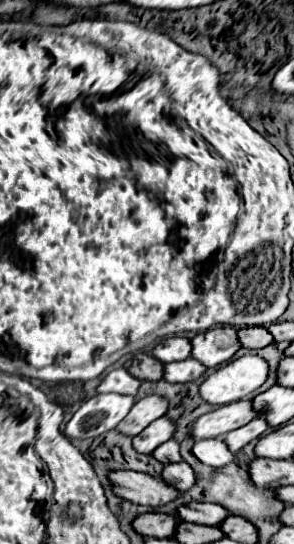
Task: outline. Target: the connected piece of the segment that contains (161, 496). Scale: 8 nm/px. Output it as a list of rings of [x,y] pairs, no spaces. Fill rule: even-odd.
[[[111,471],[107,477],[117,497],[137,505],[159,507],[179,495],[177,489],[165,485],[165,481],[159,481],[159,477],[149,477],[137,471]]]

